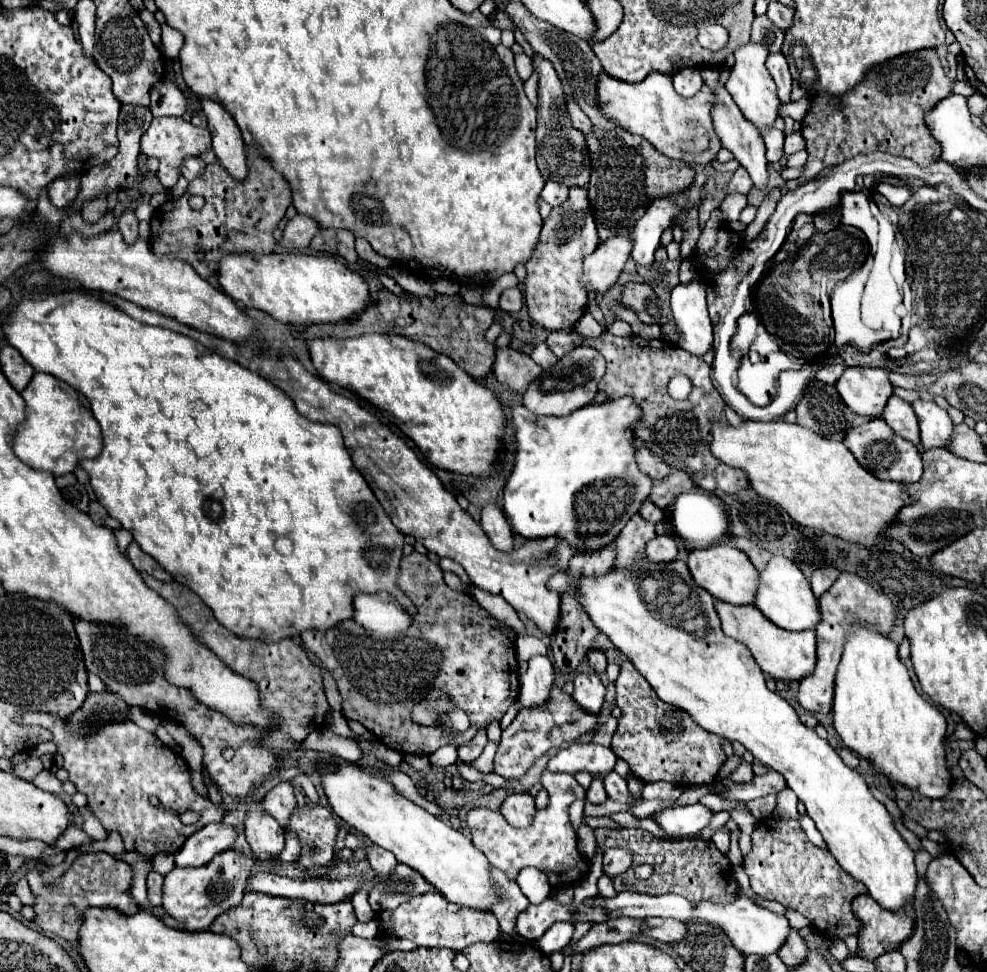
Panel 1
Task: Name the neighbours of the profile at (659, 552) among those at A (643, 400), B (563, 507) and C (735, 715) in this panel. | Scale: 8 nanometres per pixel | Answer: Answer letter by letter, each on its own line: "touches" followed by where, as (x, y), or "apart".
A: apart
B: apart
C: touches (658, 562)

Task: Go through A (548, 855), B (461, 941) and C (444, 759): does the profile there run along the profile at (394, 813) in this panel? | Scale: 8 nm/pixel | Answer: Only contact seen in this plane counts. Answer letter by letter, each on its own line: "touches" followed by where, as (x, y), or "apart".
A: touches (479, 849)
B: touches (460, 904)
C: apart

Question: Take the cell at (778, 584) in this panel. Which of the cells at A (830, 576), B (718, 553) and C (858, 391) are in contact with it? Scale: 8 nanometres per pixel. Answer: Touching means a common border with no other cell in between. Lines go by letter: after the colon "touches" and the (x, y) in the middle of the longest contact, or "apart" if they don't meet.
A: touches (811, 589)
B: touches (757, 587)
C: apart

